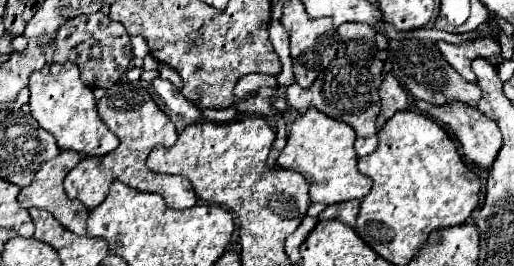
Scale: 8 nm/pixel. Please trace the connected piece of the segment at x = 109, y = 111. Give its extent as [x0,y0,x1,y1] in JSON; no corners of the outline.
[64,78,198,210]

